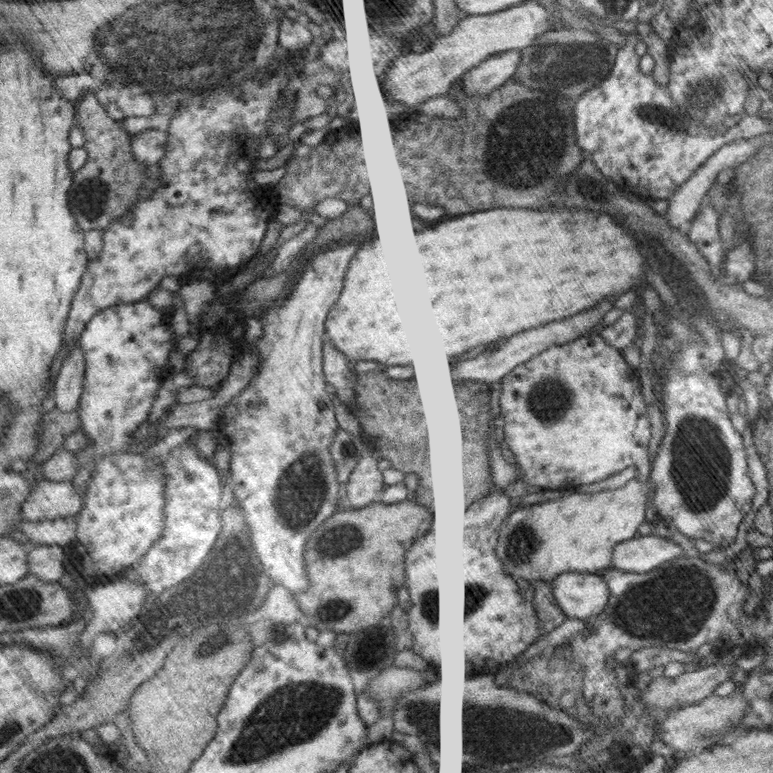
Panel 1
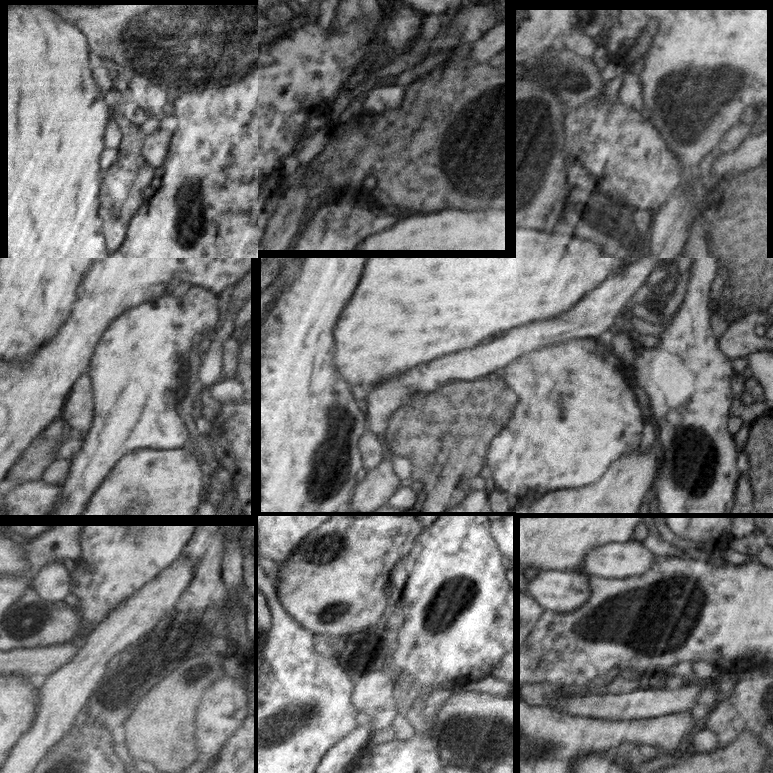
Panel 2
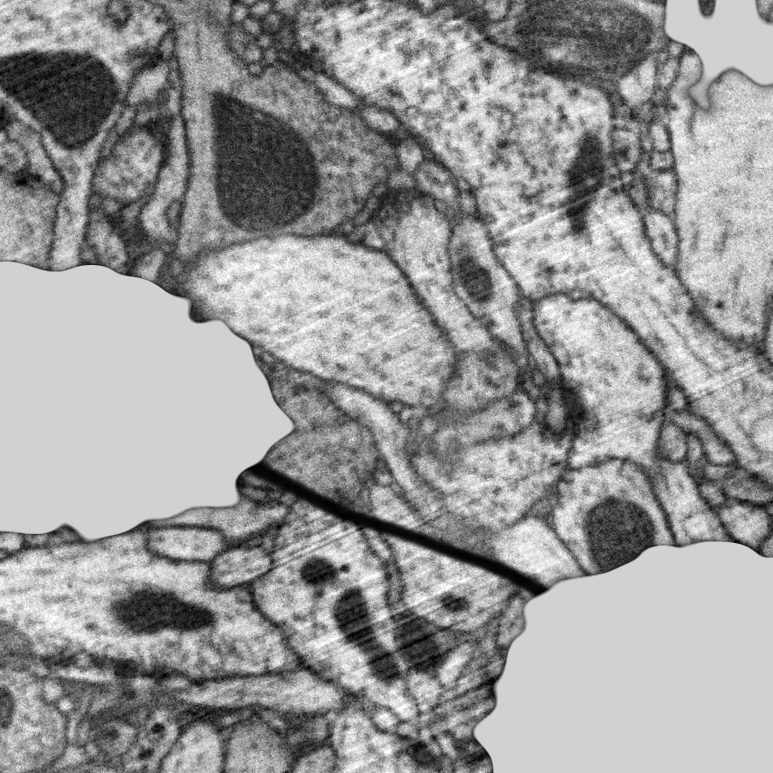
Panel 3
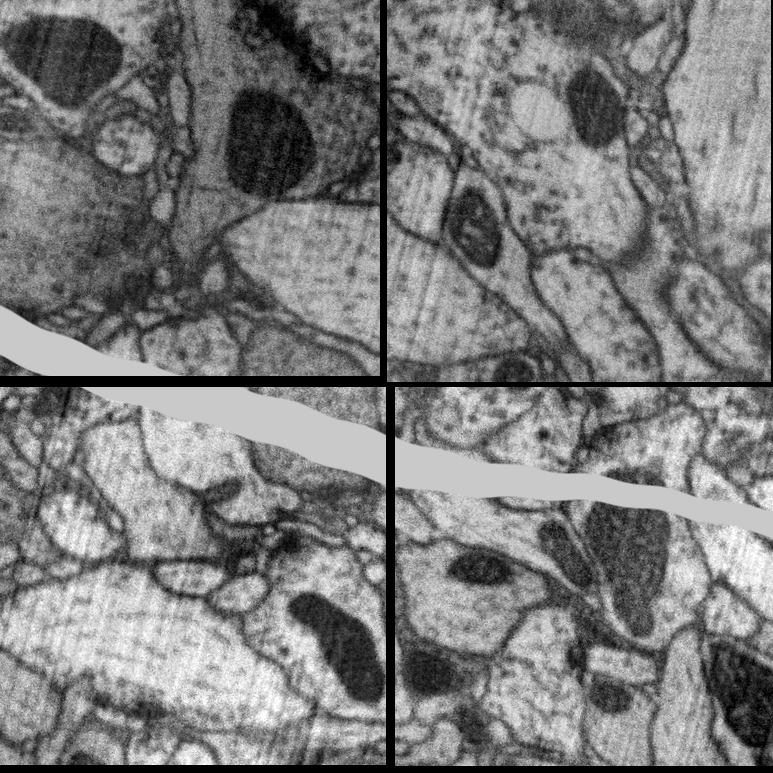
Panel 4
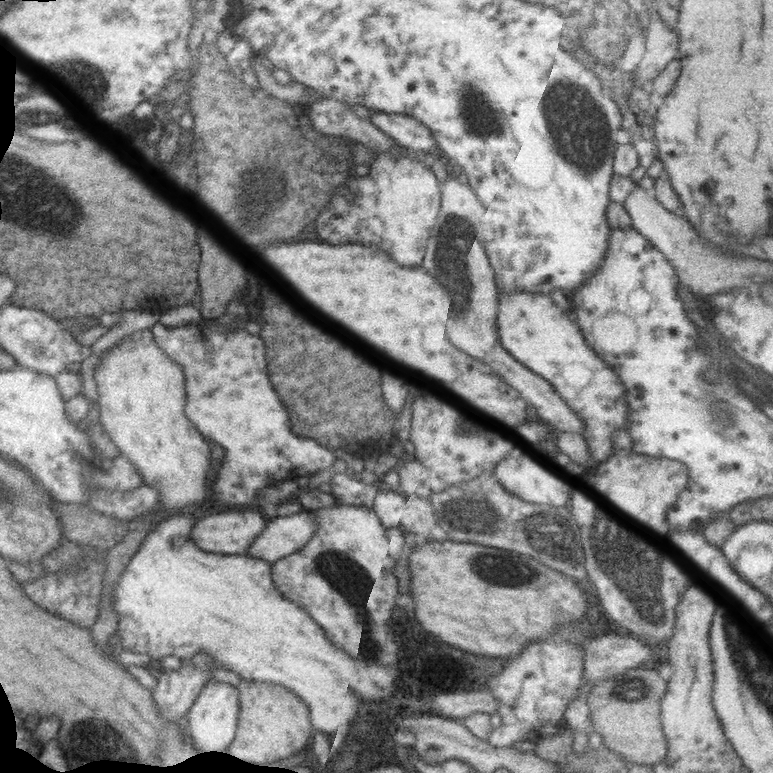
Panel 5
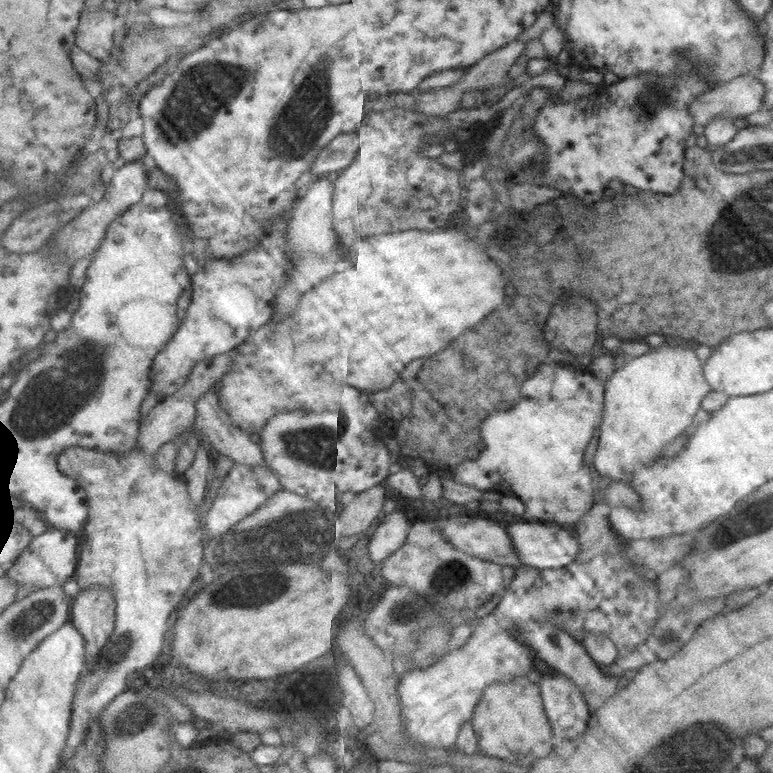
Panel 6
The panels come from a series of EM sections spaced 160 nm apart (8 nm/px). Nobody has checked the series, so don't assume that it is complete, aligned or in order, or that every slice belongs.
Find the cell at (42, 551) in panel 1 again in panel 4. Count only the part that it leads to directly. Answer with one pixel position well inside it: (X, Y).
(721, 613)

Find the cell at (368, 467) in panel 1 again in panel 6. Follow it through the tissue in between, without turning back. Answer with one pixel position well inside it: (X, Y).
(356, 517)

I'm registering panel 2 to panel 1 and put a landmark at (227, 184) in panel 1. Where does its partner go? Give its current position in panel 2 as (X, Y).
(241, 187)

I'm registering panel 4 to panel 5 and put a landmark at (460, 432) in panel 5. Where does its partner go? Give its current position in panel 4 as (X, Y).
(465, 408)

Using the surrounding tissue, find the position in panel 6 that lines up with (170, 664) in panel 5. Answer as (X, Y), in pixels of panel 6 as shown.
(612, 670)

